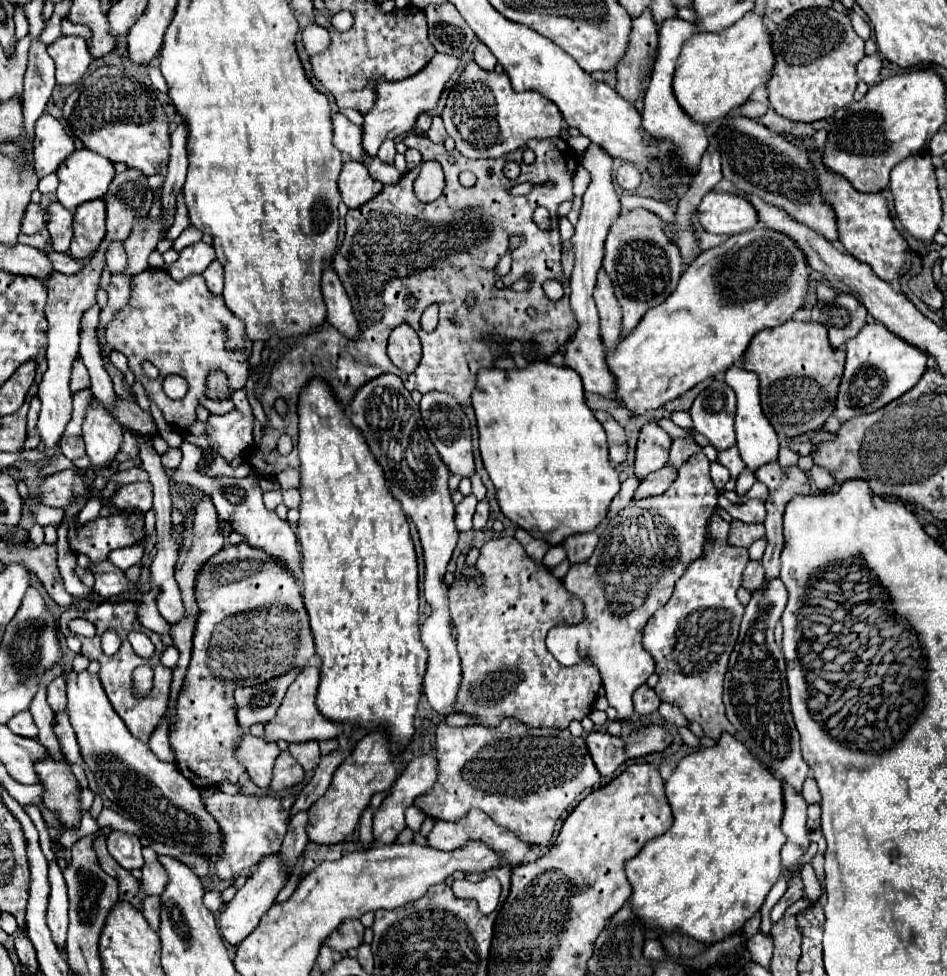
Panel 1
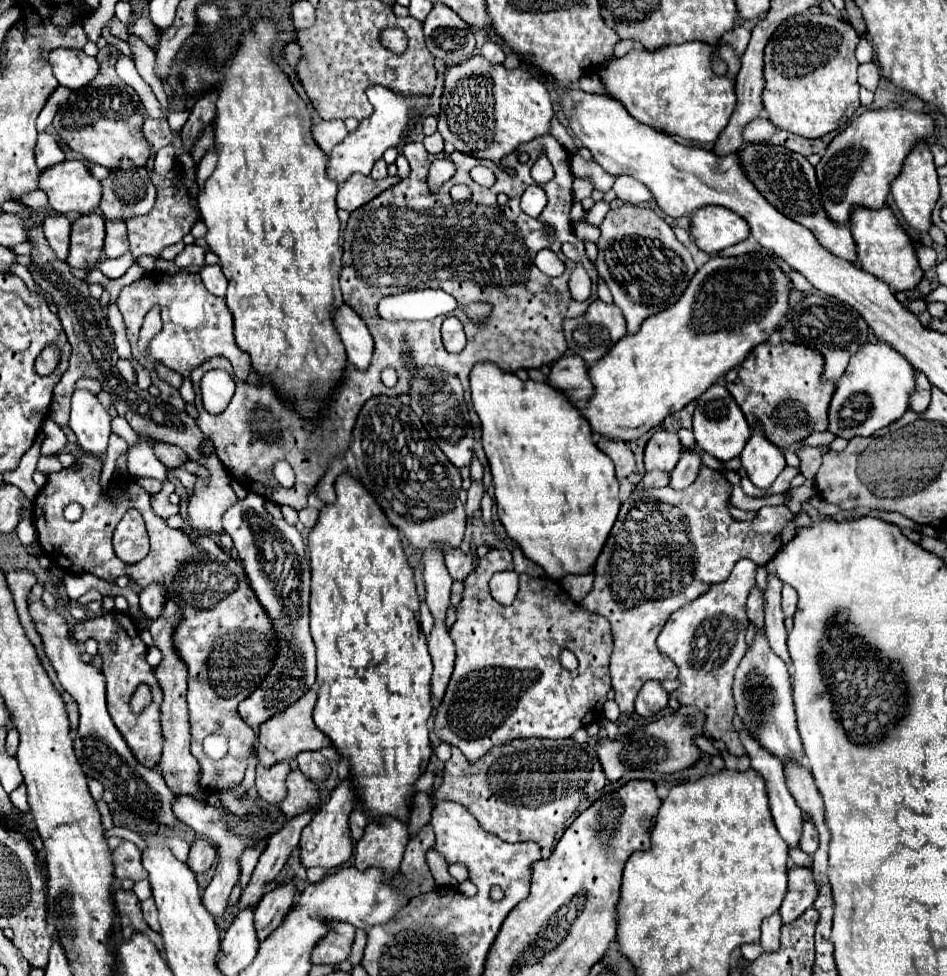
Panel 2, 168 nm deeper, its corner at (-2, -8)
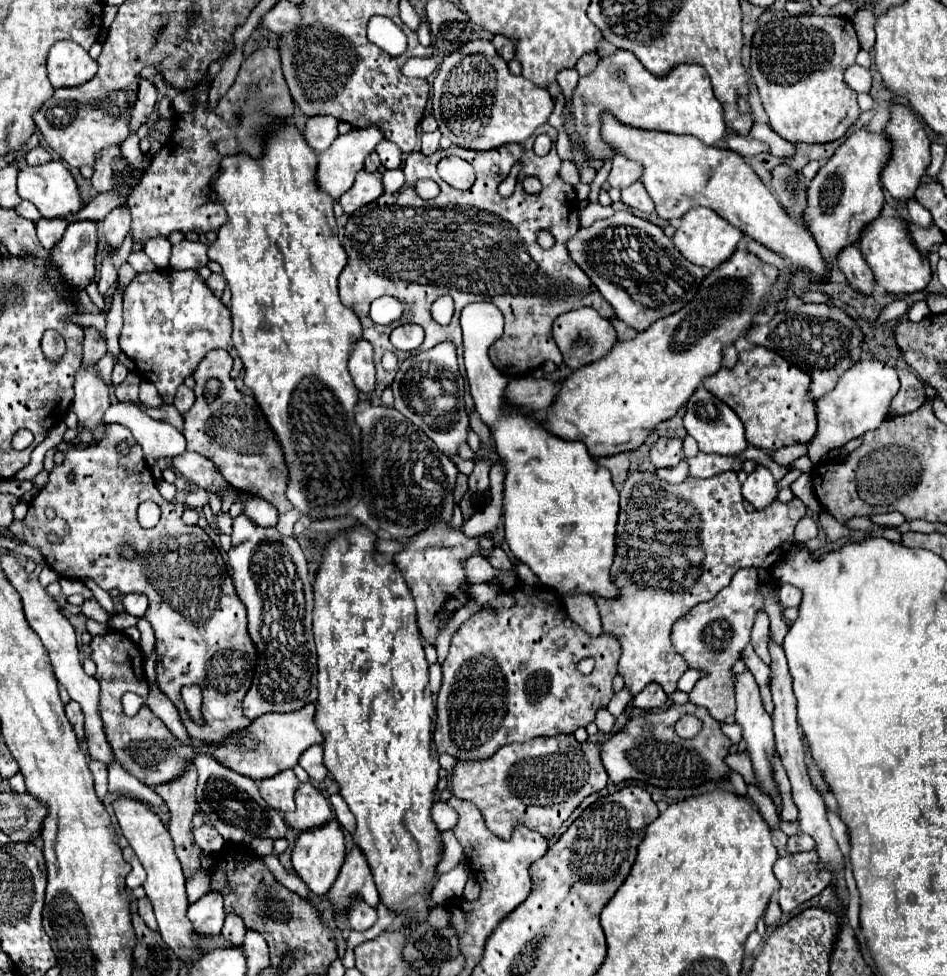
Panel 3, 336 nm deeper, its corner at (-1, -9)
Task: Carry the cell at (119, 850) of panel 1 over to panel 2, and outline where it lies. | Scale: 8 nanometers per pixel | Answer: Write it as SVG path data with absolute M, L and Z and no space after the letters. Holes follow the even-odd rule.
M122 841L112 851L112 859L114 859L114 875L118 879L132 879L132 881L146 879L146 873L142 867L142 855L134 843Z

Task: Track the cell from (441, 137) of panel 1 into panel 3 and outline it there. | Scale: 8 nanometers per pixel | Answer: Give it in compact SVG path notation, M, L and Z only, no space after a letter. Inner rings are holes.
M431 132L431 134L423 134L421 136L421 152L423 154L433 154L439 150L439 138L441 138L441 132Z

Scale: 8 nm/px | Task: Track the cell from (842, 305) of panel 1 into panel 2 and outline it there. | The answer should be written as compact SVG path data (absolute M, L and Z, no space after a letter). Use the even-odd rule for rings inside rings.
M806 295L780 323L780 329L784 333L784 341L792 343L804 343L812 349L818 349L824 355L824 379L838 381L842 373L846 371L848 359L864 345L868 343L868 325L856 313L850 305L834 301L830 297L820 295Z

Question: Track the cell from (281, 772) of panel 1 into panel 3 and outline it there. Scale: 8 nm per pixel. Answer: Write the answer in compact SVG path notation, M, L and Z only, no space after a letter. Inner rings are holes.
M309 782L299 786L295 794L295 802L297 802L297 808L293 812L285 812L283 816L285 816L285 822L291 828L297 828L299 832L323 826L333 816L333 810L325 800L325 796L319 790L315 790Z

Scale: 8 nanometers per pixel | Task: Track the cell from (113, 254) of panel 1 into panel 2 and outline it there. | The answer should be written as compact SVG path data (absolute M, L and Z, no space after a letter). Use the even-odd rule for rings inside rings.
M106 221L106 257L122 257L128 251L128 235L124 221Z

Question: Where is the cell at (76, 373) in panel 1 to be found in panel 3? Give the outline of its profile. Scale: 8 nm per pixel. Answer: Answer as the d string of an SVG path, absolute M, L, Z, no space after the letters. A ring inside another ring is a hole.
M85 328L85 348L83 348L83 362L95 362L103 358L107 352L105 338L95 328Z

